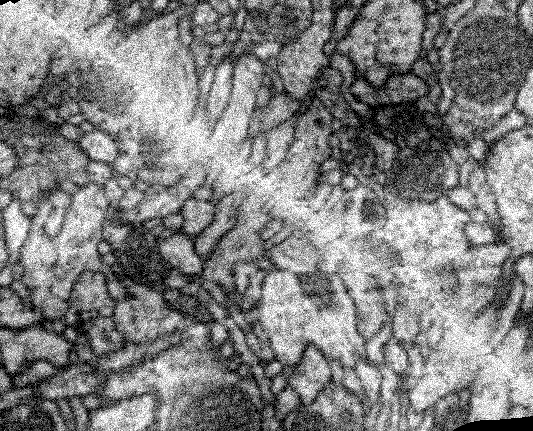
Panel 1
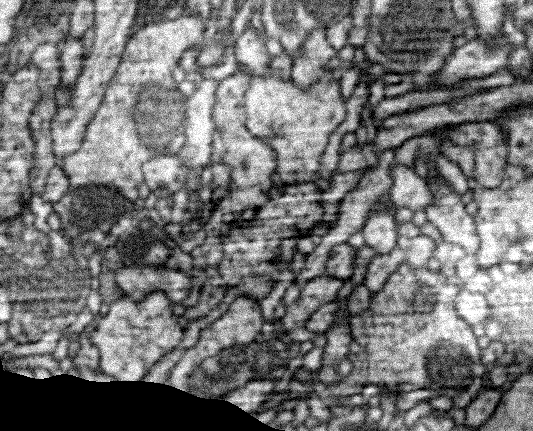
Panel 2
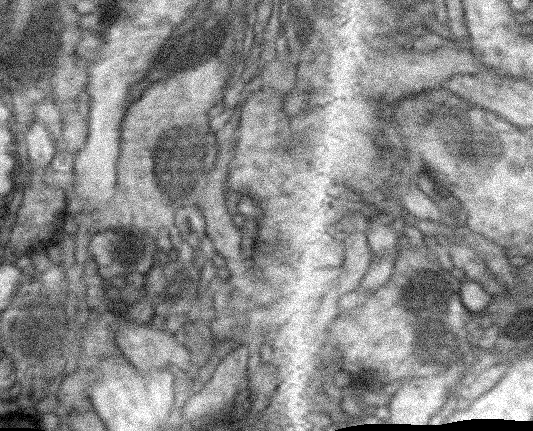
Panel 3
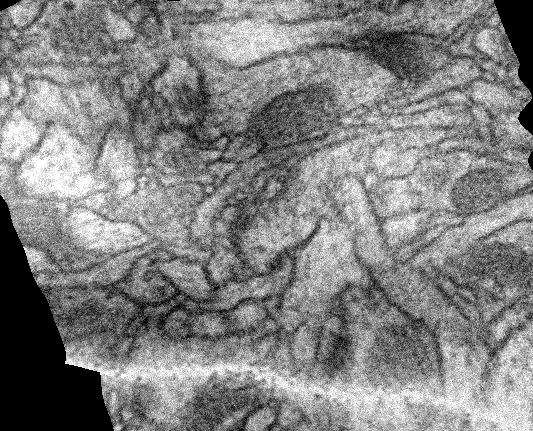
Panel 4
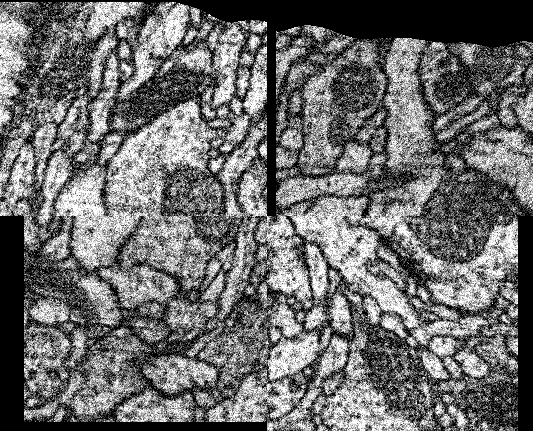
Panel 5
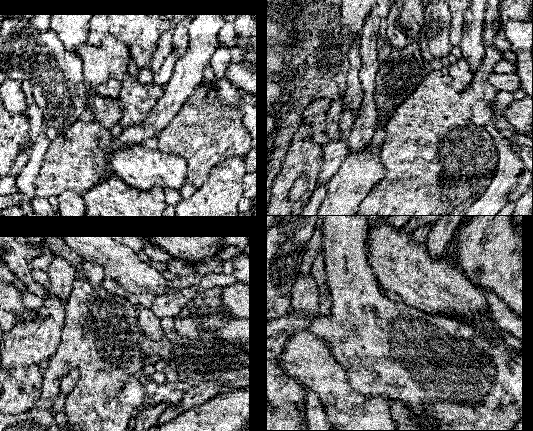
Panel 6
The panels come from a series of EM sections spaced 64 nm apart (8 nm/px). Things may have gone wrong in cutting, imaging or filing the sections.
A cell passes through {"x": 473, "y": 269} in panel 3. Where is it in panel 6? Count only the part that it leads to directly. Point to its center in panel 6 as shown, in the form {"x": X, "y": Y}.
{"x": 165, "y": 307}

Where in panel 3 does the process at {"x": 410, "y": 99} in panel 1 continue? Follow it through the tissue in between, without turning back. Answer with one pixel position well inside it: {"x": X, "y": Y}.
{"x": 145, "y": 347}

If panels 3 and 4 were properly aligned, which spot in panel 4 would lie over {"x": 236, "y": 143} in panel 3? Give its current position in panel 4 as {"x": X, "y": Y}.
{"x": 335, "y": 145}

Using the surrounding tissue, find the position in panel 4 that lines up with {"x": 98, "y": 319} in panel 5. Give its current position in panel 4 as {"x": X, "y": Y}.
{"x": 129, "y": 68}

